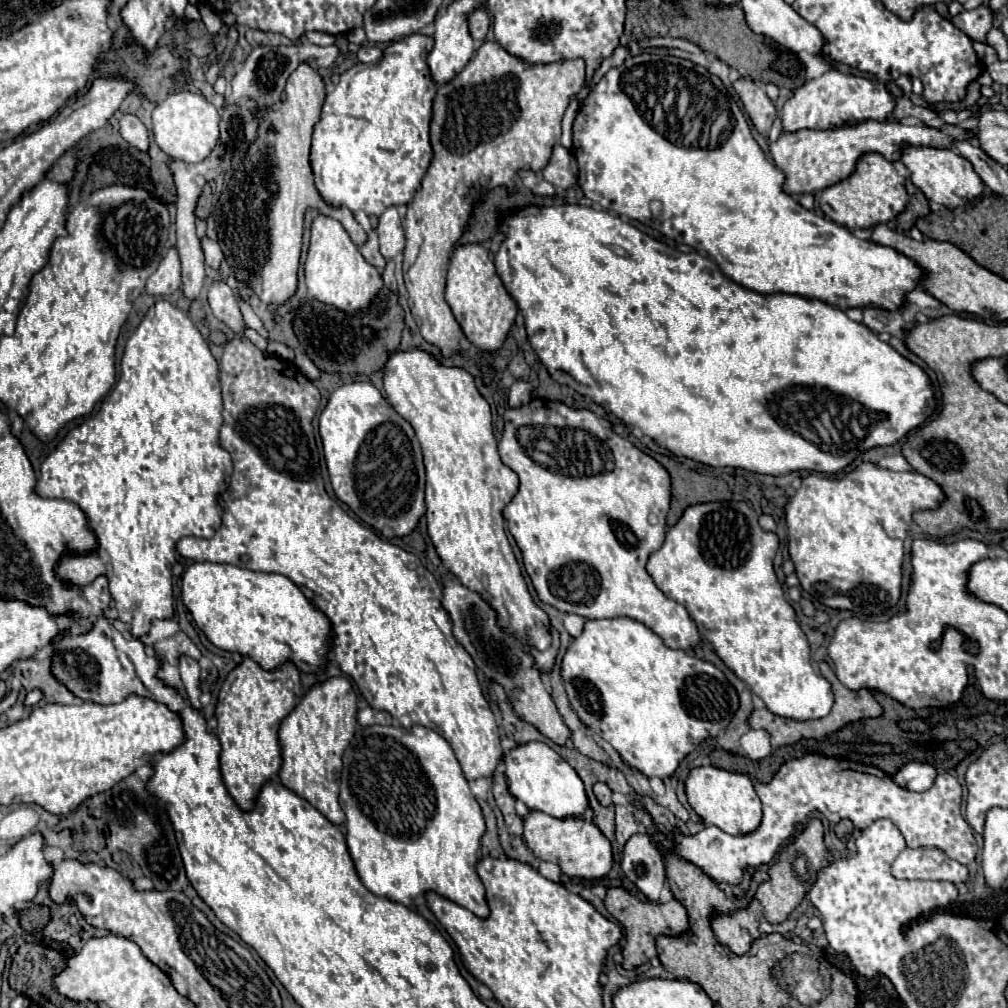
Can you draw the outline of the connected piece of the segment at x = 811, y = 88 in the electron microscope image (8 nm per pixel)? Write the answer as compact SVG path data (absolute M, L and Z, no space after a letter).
M829 69L821 77L807 81L793 93L793 97L785 101L781 121L783 131L787 133L795 133L799 129L835 129L847 123L859 123L863 119L885 121L891 117L893 107L895 107L893 95L879 81Z

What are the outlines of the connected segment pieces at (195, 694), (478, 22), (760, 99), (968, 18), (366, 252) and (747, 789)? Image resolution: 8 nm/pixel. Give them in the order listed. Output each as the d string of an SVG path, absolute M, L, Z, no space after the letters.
M181 657L181 663L179 663L179 671L181 671L181 677L183 677L183 683L185 683L185 689L187 689L187 697L189 697L189 703L193 709L201 711L203 705L199 701L199 695L201 695L201 669L199 669L199 663L191 657Z
M475 9L471 15L467 15L467 21L469 21L469 33L471 33L471 37L475 41L483 41L485 35L487 35L487 29L491 25L489 15L483 9Z
M741 77L733 83L739 99L743 101L743 107L747 111L747 115L751 117L755 129L765 135L771 129L771 123L775 119L775 105L771 103L771 99L765 95L765 91L755 85L753 79L749 77Z
M981 5L977 9L971 9L971 11L963 11L959 13L961 19L951 19L955 23L955 27L959 27L965 35L969 35L973 41L979 41L979 43L985 43L985 37L987 37L987 31L991 29L993 25L993 15L989 11L987 5Z
M375 231L369 233L367 243L361 245L359 251L361 251L361 255L363 255L363 257L373 265L373 267L377 267L377 269L383 269L383 267L385 267L387 261L385 261L383 255L379 253L379 243L377 243L377 233L375 233Z
M697 767L691 769L685 781L685 791L689 805L695 809L695 813L705 823L717 825L729 835L747 835L755 831L761 823L761 799L757 797L751 779L743 773L731 773L717 767Z

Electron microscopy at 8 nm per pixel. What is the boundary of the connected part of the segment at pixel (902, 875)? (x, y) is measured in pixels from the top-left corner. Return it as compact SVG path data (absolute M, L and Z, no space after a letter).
M921 847L903 849L891 867L893 875L899 879L927 879L927 881L949 881L965 883L969 879L969 869L961 863L949 859L943 851Z

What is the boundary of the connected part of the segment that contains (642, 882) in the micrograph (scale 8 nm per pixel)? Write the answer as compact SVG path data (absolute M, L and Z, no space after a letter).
M635 833L627 841L623 855L621 855L621 869L637 885L637 889L647 895L649 901L659 901L659 893L667 881L667 877L665 877L665 855L663 855L661 847L651 841L649 833Z

